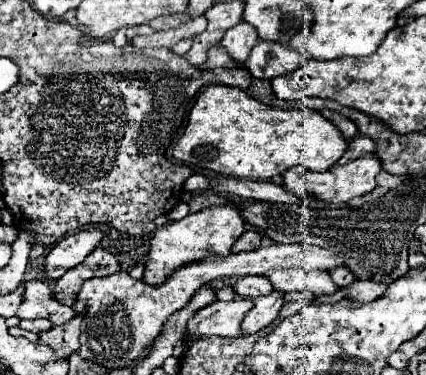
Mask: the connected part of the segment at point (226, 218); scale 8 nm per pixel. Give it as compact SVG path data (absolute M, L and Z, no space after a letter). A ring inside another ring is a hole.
M221 204L221 206L209 206L205 210L199 210L195 214L189 214L177 222L169 222L161 228L155 230L155 236L151 238L151 248L149 248L149 260L145 266L143 280L149 284L161 284L173 270L175 266L181 266L185 262L195 262L201 260L209 254L205 252L215 252L215 254L229 254L231 246L235 240L245 232L245 220L239 214L239 208L233 204Z

